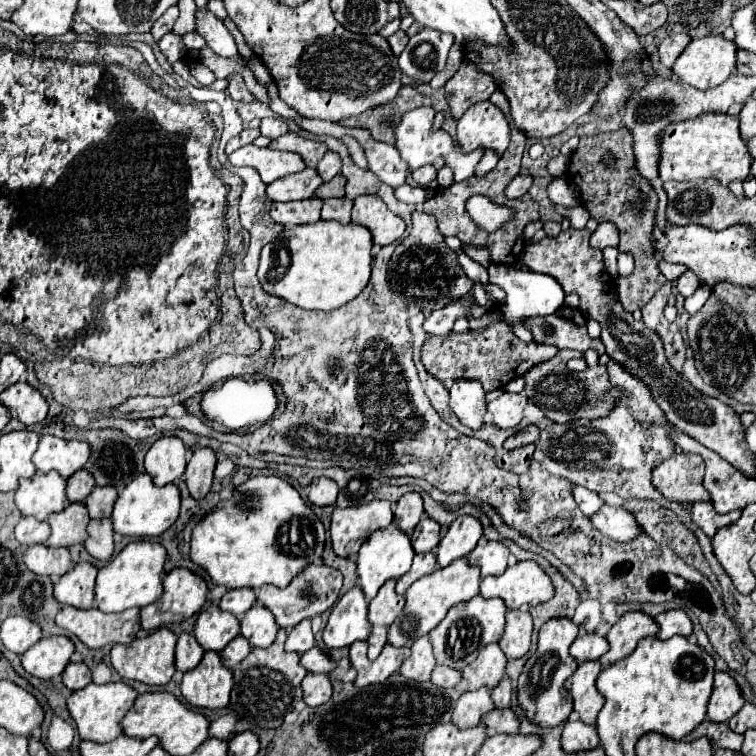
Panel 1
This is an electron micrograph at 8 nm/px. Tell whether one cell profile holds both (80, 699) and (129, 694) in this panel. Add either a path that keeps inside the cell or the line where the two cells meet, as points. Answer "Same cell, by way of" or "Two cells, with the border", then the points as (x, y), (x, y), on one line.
Same cell, by way of (98, 692)

